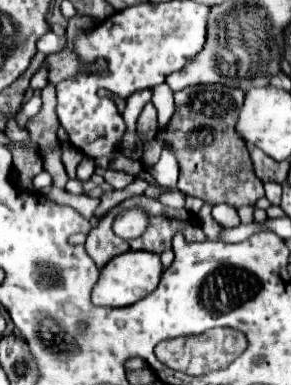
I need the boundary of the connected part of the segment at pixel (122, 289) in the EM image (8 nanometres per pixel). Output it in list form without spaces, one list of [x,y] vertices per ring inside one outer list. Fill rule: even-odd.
[[[124,252],[116,258],[112,258],[102,270],[100,278],[92,290],[92,302],[96,306],[110,306],[110,308],[122,308],[130,306],[144,296],[148,296],[160,282],[162,276],[162,262],[160,256],[154,252]]]

